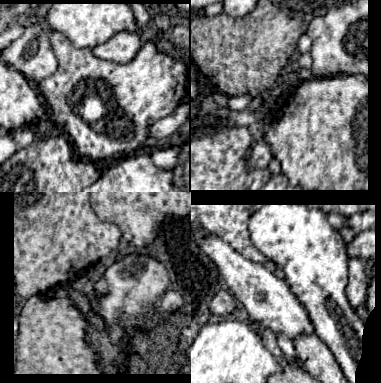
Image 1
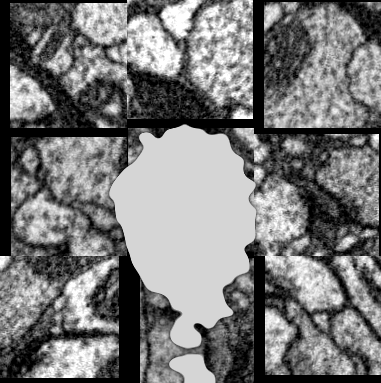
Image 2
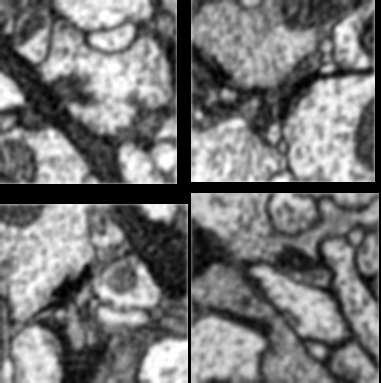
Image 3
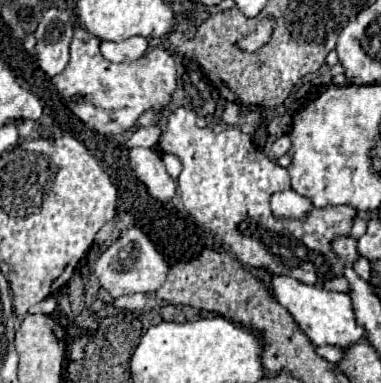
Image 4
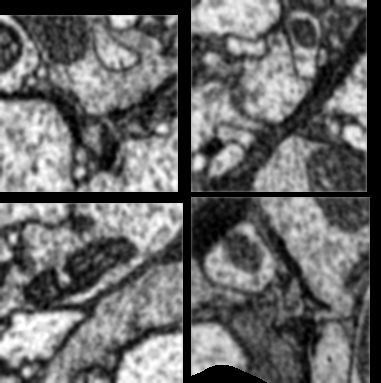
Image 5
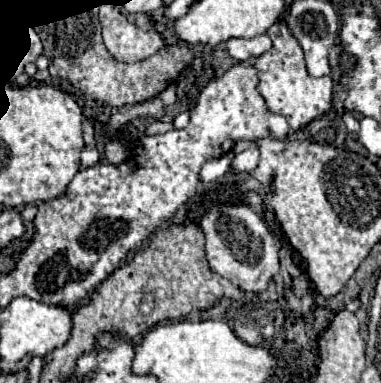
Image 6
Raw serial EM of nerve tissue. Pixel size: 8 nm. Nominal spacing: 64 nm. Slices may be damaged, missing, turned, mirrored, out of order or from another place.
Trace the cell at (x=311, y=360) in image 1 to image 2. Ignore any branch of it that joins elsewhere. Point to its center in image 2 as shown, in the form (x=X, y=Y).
(x=349, y=329)

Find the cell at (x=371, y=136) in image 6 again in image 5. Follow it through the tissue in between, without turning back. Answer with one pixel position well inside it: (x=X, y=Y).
(x=362, y=141)

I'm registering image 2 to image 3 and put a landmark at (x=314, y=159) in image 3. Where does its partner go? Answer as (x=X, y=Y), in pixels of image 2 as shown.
(x=78, y=184)

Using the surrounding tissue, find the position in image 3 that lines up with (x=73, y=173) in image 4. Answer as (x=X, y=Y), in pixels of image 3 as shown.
(x=59, y=165)

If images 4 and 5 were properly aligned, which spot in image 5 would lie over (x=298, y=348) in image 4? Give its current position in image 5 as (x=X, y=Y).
(x=70, y=360)

